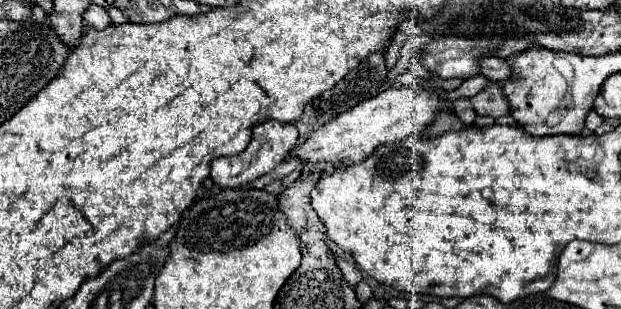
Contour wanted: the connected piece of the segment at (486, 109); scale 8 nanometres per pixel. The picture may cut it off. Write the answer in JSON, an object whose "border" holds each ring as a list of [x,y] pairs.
{"border":[[[490,81],[478,95],[470,99],[472,107],[476,109],[478,115],[490,115],[490,117],[500,117],[508,113],[508,103],[500,91],[500,85],[496,81]]]}

